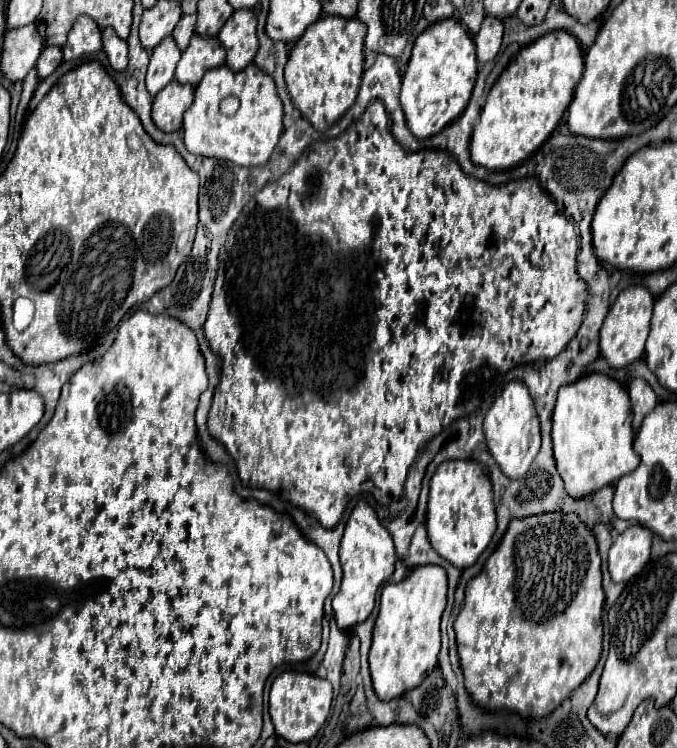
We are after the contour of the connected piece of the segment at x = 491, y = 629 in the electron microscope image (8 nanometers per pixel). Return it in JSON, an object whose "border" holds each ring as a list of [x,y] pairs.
{"border":[[[546,512],[546,514],[512,520],[512,524],[508,526],[508,532],[502,536],[498,548],[488,556],[482,572],[468,582],[464,606],[454,622],[460,666],[464,672],[466,690],[468,690],[470,698],[484,710],[514,710],[520,716],[530,716],[530,718],[548,716],[554,708],[558,708],[562,704],[564,698],[568,698],[572,694],[574,688],[578,688],[590,676],[590,672],[598,664],[598,658],[602,652],[602,608],[604,608],[604,590],[602,590],[600,556],[598,556],[596,538],[576,514]]]}

